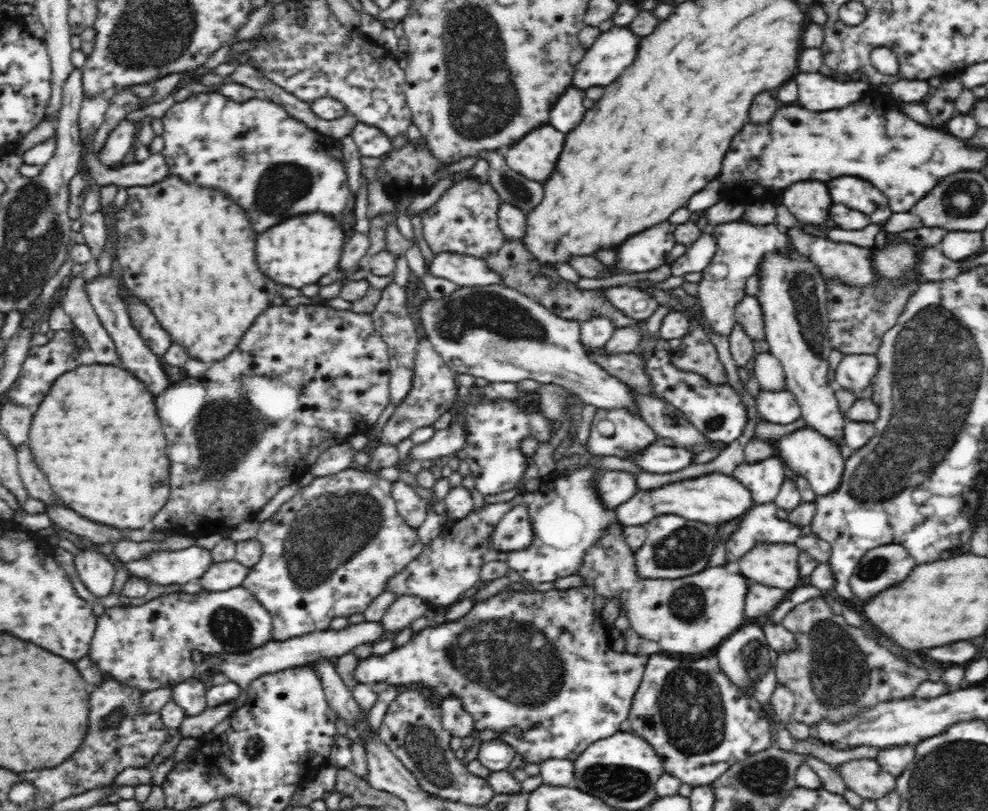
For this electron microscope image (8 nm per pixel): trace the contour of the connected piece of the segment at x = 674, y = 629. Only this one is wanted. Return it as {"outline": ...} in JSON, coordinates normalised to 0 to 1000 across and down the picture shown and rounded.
{"outline":[[[627,642],[617,645],[612,655],[600,668],[600,673],[592,679],[589,695],[585,698],[583,709],[590,714],[590,720],[611,735],[614,740],[628,737],[629,752],[635,755],[638,773],[646,779],[646,784],[665,792],[672,806],[719,806],[717,801],[725,801],[733,788],[741,783],[749,772],[759,764],[754,760],[754,739],[758,730],[759,716],[746,708],[739,708],[735,700],[714,700],[705,708],[690,710],[688,714],[656,714],[647,708],[644,695],[644,682],[640,681],[630,658],[631,647]]]}

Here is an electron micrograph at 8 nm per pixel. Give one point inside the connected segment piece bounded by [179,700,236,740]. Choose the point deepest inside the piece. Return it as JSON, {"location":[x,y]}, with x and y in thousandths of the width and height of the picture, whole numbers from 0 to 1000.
{"location":[197,896]}

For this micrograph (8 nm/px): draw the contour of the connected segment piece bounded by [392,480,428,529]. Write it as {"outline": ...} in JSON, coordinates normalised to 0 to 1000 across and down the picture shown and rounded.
{"outline":[[[408,593],[397,596],[397,612],[401,618],[402,629],[417,650],[425,651],[429,646],[433,621]]]}

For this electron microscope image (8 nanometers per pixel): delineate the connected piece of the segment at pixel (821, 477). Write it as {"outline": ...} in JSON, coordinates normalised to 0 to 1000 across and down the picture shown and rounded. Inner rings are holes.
{"outline":[[[816,525],[796,535],[787,543],[787,564],[798,572],[809,587],[818,591],[822,604],[827,610],[838,609],[847,600],[854,580],[855,566],[850,561],[850,554],[845,545],[830,535],[826,529]]]}

